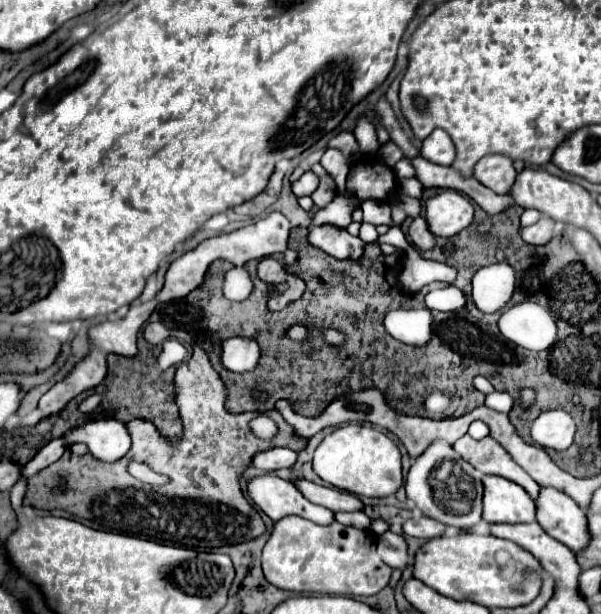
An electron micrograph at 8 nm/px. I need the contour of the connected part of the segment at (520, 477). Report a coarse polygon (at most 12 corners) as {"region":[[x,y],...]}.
{"region":[[469,435],[453,449],[481,473],[523,485],[533,499],[537,483],[493,437]]}

